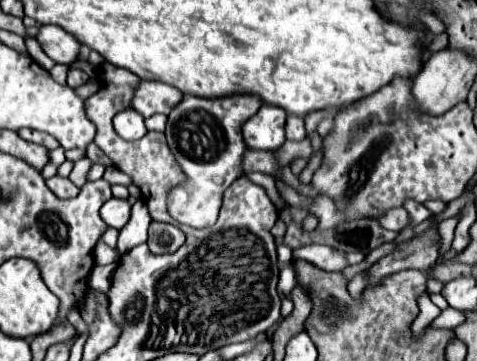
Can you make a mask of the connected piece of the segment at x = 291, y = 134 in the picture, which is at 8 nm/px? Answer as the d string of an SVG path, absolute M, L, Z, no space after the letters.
M288 115L286 119L286 139L292 141L300 141L306 137L306 129L304 129L304 119L298 115Z

